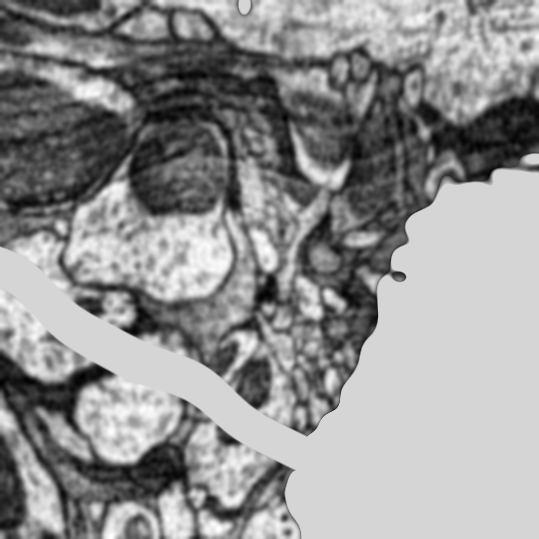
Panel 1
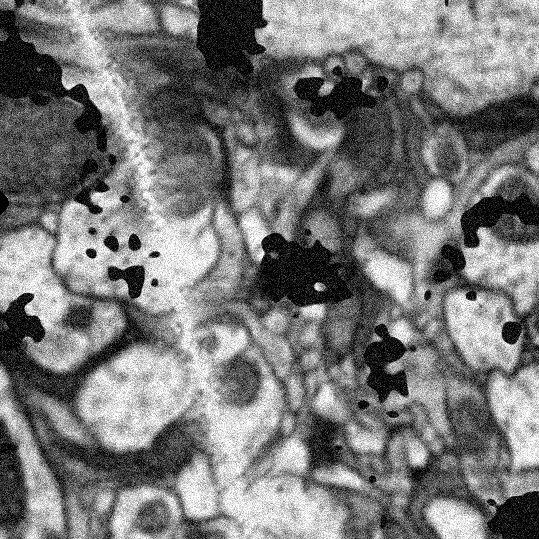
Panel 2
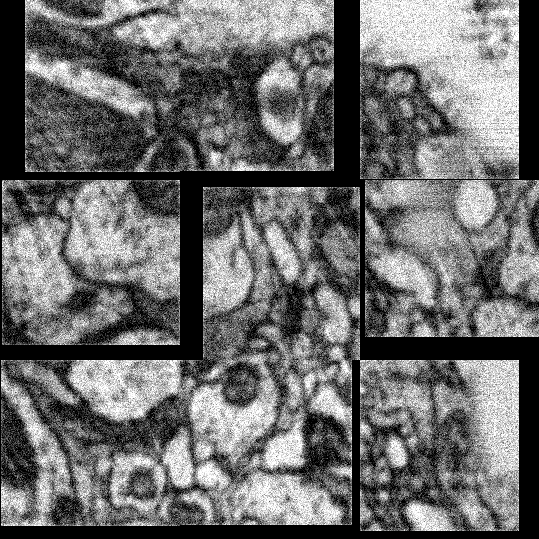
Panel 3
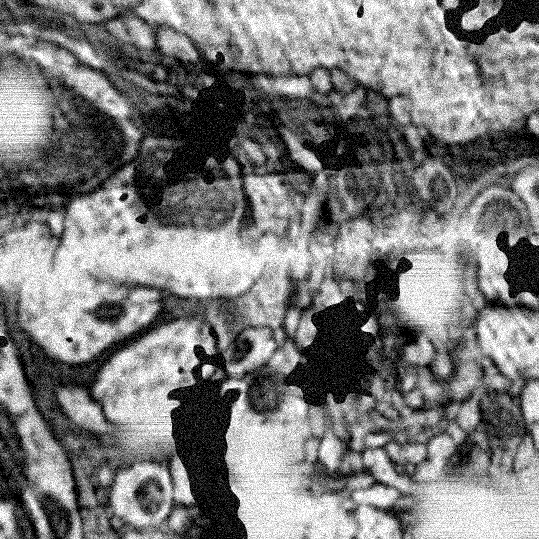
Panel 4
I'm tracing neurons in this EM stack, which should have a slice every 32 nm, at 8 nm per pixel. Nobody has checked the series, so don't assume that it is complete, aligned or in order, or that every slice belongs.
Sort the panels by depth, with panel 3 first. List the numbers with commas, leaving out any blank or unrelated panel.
3, 2, 1, 4

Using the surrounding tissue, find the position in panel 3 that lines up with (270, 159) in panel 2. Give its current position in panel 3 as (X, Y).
(240, 159)

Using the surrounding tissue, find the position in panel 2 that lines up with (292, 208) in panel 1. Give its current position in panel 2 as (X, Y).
(289, 182)

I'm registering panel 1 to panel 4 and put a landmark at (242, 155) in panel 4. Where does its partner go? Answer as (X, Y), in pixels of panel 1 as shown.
(240, 139)

